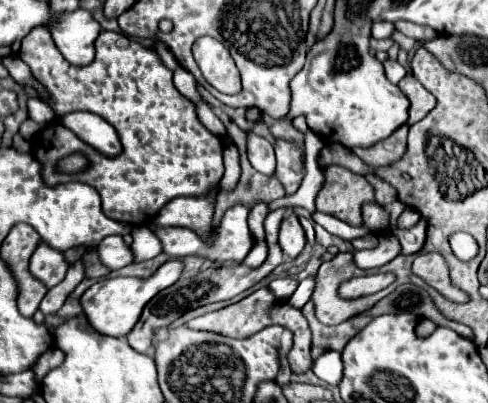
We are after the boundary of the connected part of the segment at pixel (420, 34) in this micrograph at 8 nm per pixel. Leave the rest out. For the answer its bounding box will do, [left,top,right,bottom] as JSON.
[396,22,438,40]

